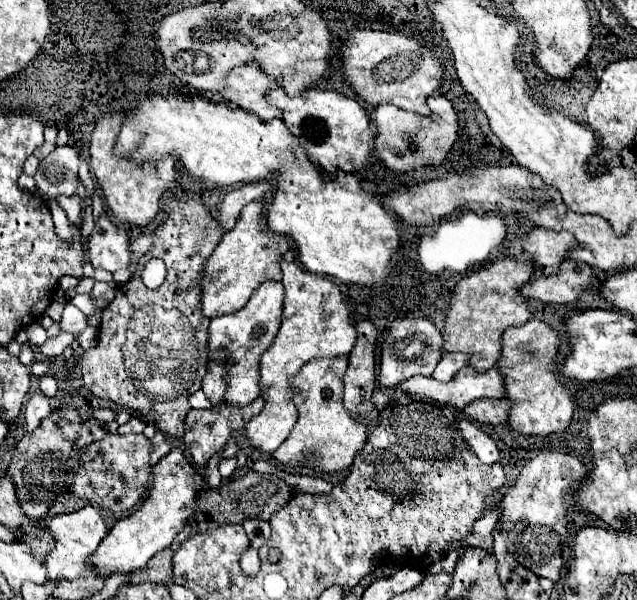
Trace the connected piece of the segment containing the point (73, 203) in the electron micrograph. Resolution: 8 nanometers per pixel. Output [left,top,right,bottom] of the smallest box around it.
[58,195,82,225]

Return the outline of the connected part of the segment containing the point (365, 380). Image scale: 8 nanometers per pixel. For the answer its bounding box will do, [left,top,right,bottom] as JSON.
[344,321,380,425]

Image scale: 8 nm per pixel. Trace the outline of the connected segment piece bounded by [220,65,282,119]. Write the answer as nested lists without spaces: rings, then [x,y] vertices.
[[[244,65],[230,71],[226,77],[226,89],[220,95],[234,105],[252,111],[260,119],[272,119],[282,117],[282,111],[266,99],[266,93],[276,85],[276,79],[268,79],[260,67]]]

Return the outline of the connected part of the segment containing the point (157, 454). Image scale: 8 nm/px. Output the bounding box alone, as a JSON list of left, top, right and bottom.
[150,431,172,465]

